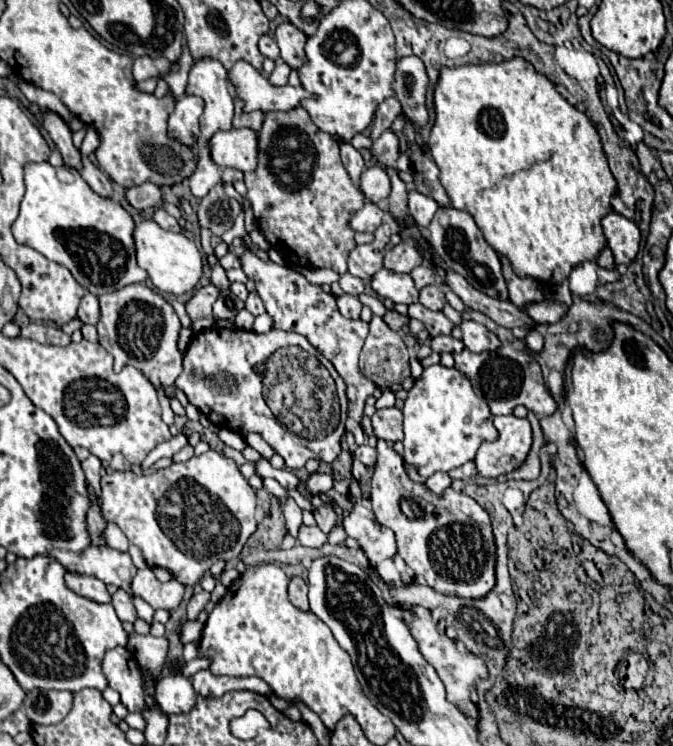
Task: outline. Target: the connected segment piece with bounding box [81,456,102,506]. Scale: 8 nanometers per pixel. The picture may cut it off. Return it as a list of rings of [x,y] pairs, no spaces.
[[[89,456],[87,460],[83,460],[83,462],[81,462],[81,466],[83,466],[83,472],[85,472],[85,476],[87,476],[87,480],[89,480],[91,488],[97,492],[97,497],[99,498],[99,506],[102,506],[100,487],[101,460],[99,460],[97,456]]]

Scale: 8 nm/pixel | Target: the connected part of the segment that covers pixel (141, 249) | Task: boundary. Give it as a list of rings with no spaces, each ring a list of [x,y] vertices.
[[[145,220],[135,226],[135,244],[137,244],[137,264],[147,270],[153,286],[165,294],[181,296],[193,292],[203,274],[203,258],[185,234],[167,232],[153,220]]]

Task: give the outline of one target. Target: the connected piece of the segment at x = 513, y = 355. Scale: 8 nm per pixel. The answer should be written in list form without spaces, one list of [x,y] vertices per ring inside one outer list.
[[[503,344],[497,352],[469,352],[467,348],[461,354],[453,354],[455,358],[455,368],[461,370],[471,378],[471,384],[479,396],[485,396],[491,412],[495,416],[501,414],[511,414],[515,406],[523,404],[527,410],[535,414],[549,416],[557,410],[557,402],[543,384],[541,368],[537,360],[529,352],[521,352],[511,348],[509,344]]]

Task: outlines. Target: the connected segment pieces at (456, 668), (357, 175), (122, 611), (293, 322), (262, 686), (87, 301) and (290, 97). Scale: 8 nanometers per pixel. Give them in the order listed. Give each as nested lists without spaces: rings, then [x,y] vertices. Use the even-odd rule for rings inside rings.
[[[417,606],[417,608],[411,608],[409,614],[411,614],[411,624],[409,624],[409,626],[411,626],[411,634],[413,634],[413,638],[417,640],[421,654],[423,654],[423,656],[427,658],[427,662],[437,670],[441,682],[443,682],[445,688],[447,688],[447,698],[449,698],[463,714],[467,714],[467,708],[465,708],[465,706],[467,706],[467,702],[471,702],[471,698],[473,698],[473,696],[471,696],[471,688],[475,686],[475,682],[477,682],[479,678],[485,678],[485,676],[487,676],[485,662],[483,662],[481,658],[473,656],[473,654],[461,654],[461,652],[457,650],[457,646],[455,646],[453,640],[449,640],[445,634],[439,634],[437,624],[431,620],[429,610]]]
[[[341,142],[341,158],[343,158],[343,166],[349,172],[353,184],[357,184],[357,180],[361,180],[361,172],[365,170],[363,156],[349,142]]]
[[[119,588],[115,594],[113,594],[113,606],[115,606],[115,612],[117,612],[117,618],[121,622],[135,622],[137,620],[137,612],[133,608],[133,602],[131,602],[131,596]]]
[[[249,250],[241,256],[243,262],[243,272],[255,282],[257,294],[261,296],[267,312],[273,318],[273,326],[281,330],[291,330],[303,334],[325,358],[329,358],[343,378],[347,386],[347,398],[349,398],[349,418],[353,418],[357,424],[363,420],[363,406],[367,396],[373,394],[377,388],[371,380],[367,380],[361,370],[359,370],[359,352],[363,348],[365,336],[369,332],[369,324],[363,320],[349,320],[341,316],[335,296],[323,292],[321,286],[311,284],[303,274],[279,266],[275,262],[263,262],[257,256],[253,256]]]
[[[199,670],[193,678],[193,688],[199,696],[223,696],[229,690],[243,690],[241,684],[257,684],[257,692],[267,696],[271,694],[271,688],[255,676],[249,678],[231,678],[231,676],[213,676],[209,670]]]
[[[87,292],[87,294],[81,298],[77,316],[79,316],[79,320],[85,322],[85,324],[97,324],[97,320],[99,320],[99,302],[97,302],[97,298],[95,298],[91,292]]]
[[[239,60],[233,70],[229,70],[229,82],[235,84],[235,94],[245,102],[243,112],[253,110],[281,110],[289,112],[301,106],[301,100],[313,96],[303,86],[271,86],[263,74],[259,74],[251,64]]]

